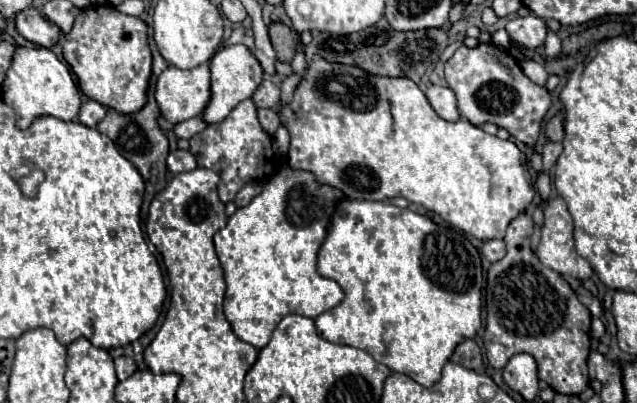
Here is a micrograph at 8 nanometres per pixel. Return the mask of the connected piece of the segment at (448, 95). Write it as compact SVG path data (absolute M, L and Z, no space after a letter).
M431 84L425 92L429 104L433 106L433 110L445 118L445 120L457 120L459 118L459 112L457 112L457 100L455 100L455 94L451 88L447 86L435 86Z

